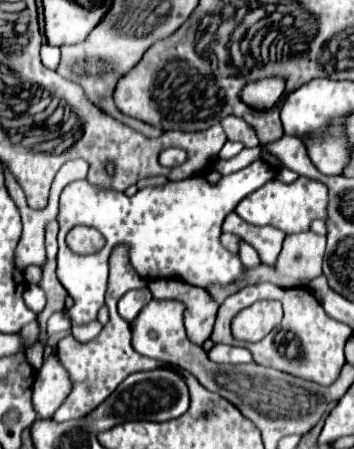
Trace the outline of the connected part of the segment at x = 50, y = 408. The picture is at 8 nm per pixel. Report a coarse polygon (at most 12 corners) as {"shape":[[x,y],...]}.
{"shape":[[57,353],[33,383],[33,409],[51,419],[71,391]]}

